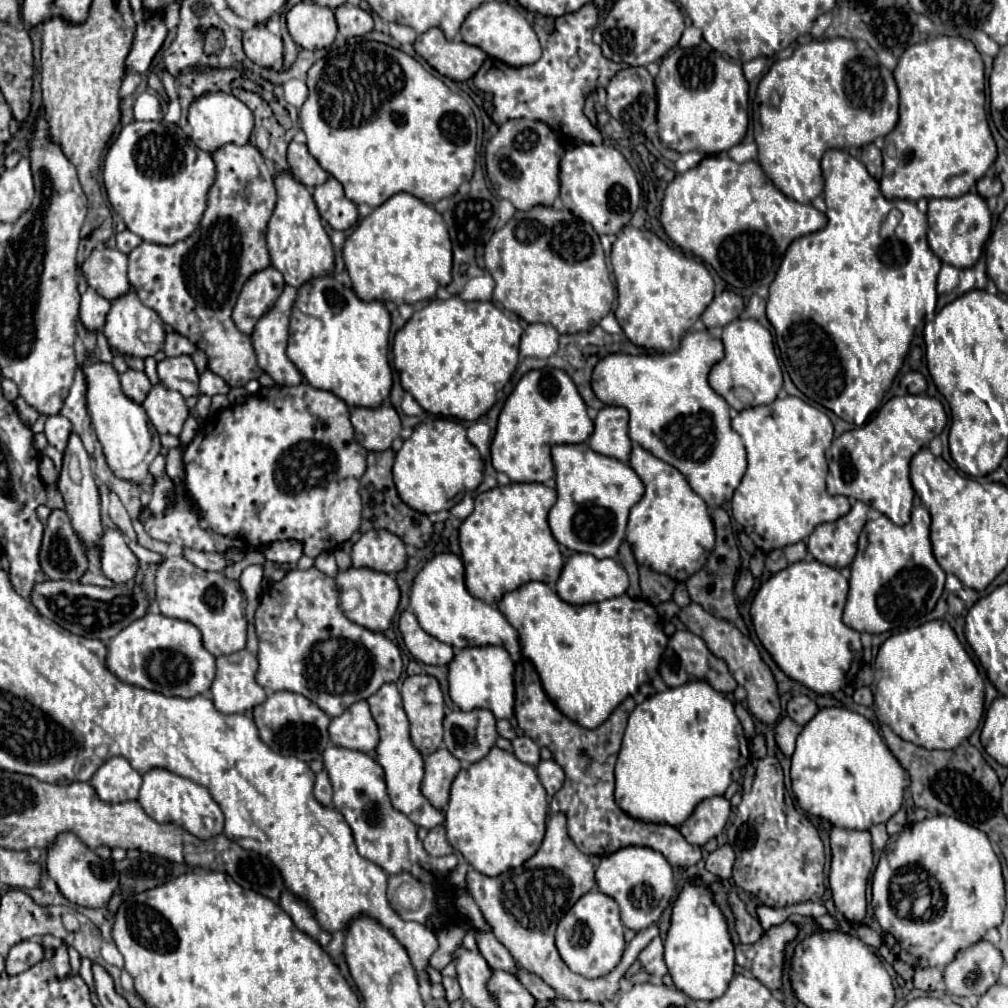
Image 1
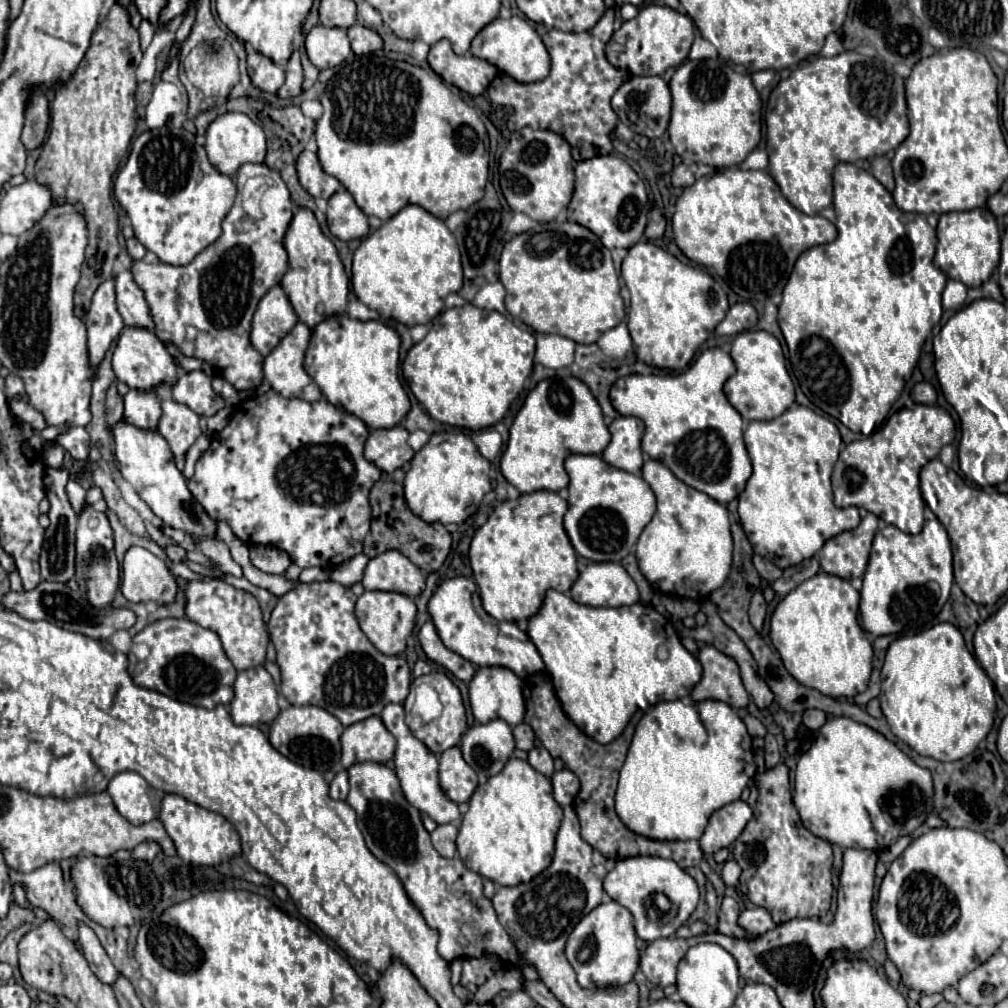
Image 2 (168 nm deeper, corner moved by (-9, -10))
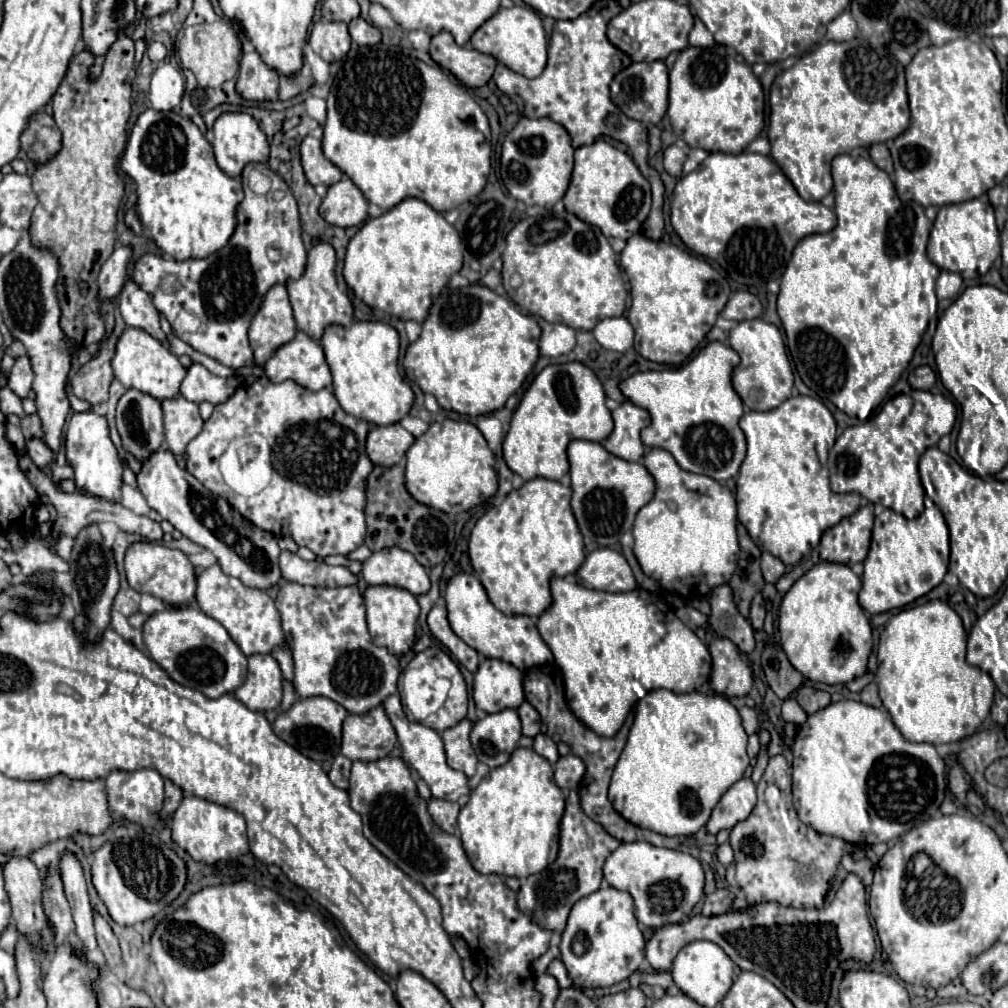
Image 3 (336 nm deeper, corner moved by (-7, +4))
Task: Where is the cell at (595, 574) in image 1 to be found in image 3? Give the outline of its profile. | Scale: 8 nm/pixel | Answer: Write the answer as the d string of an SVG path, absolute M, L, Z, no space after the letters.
M611 548L593 550L575 572L575 578L585 588L605 592L631 592L637 588L625 556Z

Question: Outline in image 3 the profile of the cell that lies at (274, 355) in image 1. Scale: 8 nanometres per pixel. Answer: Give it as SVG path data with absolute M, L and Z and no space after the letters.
M297 330L291 342L279 346L263 368L271 382L295 380L299 386L309 390L331 386L331 374L321 344L301 330Z

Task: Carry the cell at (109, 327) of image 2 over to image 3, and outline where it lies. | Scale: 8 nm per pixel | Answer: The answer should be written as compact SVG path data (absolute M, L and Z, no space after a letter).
M119 246L109 260L101 266L99 278L97 278L97 296L99 302L105 304L119 296L125 280L127 280L127 262L131 258L129 246Z

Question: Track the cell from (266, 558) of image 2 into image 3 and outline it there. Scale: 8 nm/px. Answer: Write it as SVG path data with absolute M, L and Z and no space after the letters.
M159 448L141 462L137 486L145 496L147 504L157 510L163 520L171 522L183 536L187 536L195 544L211 550L217 556L225 574L235 576L243 584L261 590L267 590L269 586L281 582L277 562L281 548L277 544L277 538L271 536L271 532L255 528L249 520L239 516L239 512L235 512L235 508L231 508L223 498L207 490L187 470L181 470L169 450Z

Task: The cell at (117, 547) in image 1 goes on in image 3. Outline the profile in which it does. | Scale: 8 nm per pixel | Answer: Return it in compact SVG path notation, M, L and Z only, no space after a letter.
M141 540L141 542L133 542L127 548L125 576L133 590L159 596L173 606L185 606L189 600L195 598L195 574L187 556L181 550L173 550L157 542Z

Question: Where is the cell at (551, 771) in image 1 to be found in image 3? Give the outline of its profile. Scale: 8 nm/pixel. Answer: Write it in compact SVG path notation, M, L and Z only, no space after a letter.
M575 754L561 756L555 764L555 782L563 790L577 788L583 774L585 774L585 764Z

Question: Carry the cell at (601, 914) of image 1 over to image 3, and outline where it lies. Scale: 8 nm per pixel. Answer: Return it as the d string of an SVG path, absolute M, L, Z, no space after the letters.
M609 886L585 896L573 906L561 936L561 960L565 962L569 976L575 980L575 988L617 984L635 972L643 958L645 938L633 914L631 894Z

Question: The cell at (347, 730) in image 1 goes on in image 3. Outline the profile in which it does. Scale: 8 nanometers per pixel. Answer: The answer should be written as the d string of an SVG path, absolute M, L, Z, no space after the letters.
M383 706L365 714L349 714L343 722L341 754L349 760L379 760L389 756L397 742L395 728L391 726Z

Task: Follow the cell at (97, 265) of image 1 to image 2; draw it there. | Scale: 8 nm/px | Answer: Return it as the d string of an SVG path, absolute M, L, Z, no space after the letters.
M129 270L115 276L117 282L117 310L125 322L125 326L137 326L145 330L153 330L153 318L143 296L143 290L133 282Z

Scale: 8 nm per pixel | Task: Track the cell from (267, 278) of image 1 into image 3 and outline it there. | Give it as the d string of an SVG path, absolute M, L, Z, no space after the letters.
M275 284L265 294L261 308L249 326L249 342L255 352L255 364L261 366L267 356L271 356L279 344L287 344L295 332L297 326L287 290L283 284Z

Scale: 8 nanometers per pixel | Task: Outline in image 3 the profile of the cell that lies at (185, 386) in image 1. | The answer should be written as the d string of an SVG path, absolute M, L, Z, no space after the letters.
M193 362L187 368L187 376L181 382L181 394L191 402L211 402L221 404L225 402L235 390L239 388L239 382L235 378L221 378L211 374L203 364Z

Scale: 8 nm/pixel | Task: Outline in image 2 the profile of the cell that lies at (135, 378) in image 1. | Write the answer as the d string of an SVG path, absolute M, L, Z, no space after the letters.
M129 390L125 394L123 420L141 430L155 430L161 418L161 404L153 392Z

